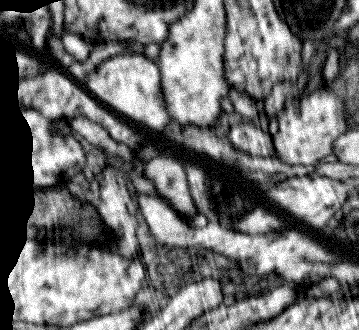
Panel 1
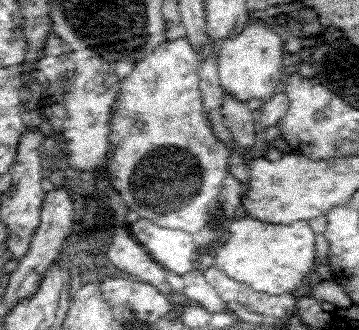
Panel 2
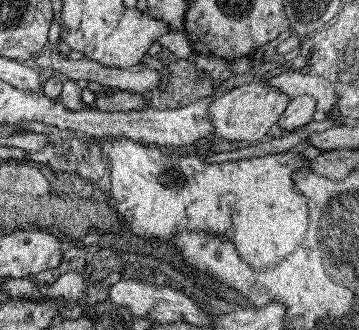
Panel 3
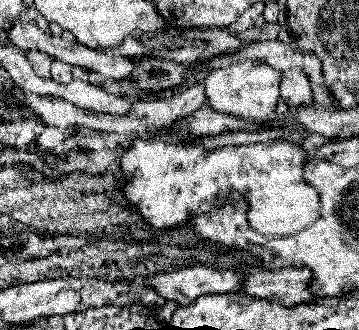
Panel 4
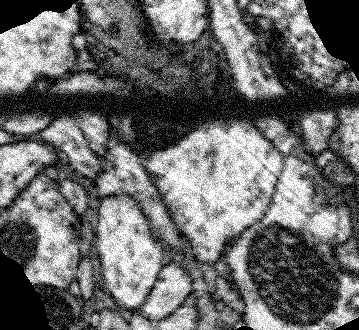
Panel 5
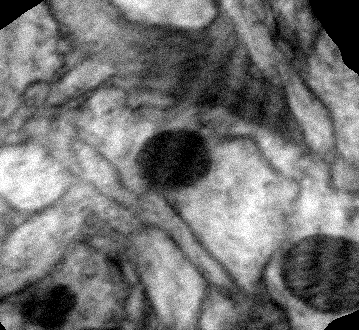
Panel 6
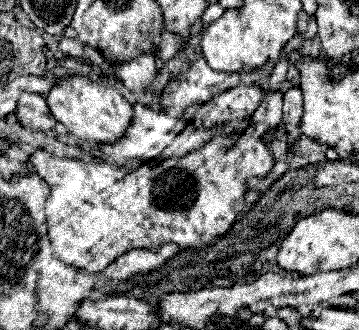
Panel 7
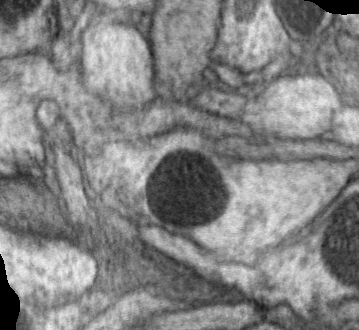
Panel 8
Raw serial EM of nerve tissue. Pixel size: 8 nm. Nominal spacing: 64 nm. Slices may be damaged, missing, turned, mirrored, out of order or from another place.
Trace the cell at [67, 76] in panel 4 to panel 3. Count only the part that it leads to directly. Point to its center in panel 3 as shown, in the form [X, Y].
[71, 98]

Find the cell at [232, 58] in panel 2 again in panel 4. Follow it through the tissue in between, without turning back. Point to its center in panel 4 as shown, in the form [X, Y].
[247, 89]

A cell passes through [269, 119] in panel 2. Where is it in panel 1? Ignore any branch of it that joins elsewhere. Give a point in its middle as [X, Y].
[277, 99]

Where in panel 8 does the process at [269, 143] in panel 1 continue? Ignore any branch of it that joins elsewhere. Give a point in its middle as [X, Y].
[223, 103]

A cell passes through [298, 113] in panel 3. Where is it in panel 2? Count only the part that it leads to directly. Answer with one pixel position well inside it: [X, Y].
[224, 14]

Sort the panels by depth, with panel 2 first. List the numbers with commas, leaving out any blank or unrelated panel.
2, 1, 8, 6, 5, 7, 3, 4

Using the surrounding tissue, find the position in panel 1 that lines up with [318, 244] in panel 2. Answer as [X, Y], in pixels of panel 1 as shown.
[133, 54]

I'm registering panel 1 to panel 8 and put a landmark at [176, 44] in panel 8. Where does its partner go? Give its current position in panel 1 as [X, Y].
[184, 70]

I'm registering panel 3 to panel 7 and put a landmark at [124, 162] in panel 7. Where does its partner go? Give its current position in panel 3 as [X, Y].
[219, 151]

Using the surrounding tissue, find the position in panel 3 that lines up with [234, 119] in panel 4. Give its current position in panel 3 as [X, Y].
[227, 144]

